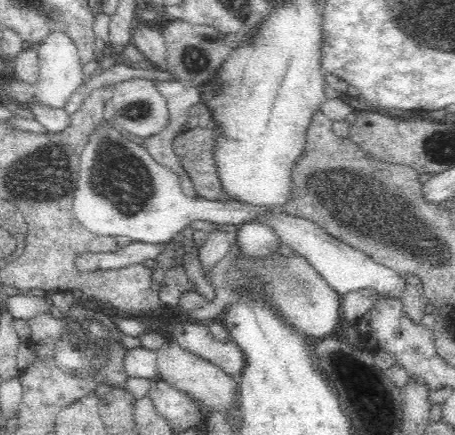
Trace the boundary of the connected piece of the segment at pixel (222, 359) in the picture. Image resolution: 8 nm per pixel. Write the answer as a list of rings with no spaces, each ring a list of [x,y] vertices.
[[[196,321],[196,323],[162,323],[162,331],[170,335],[174,341],[180,343],[184,351],[190,351],[194,355],[200,355],[214,365],[218,365],[222,371],[228,375],[232,373],[234,379],[240,377],[242,367],[244,367],[244,353],[242,349],[230,341],[222,343],[216,341],[210,335],[208,323]]]

